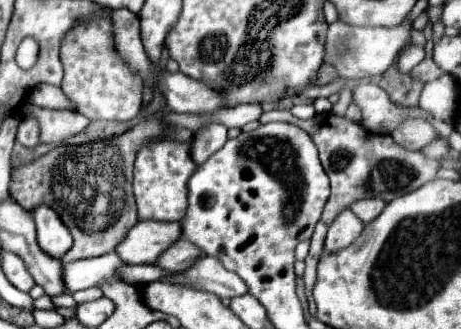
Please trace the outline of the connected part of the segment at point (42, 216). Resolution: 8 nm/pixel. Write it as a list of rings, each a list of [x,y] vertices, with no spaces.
[[[37,207],[33,211],[37,225],[37,243],[41,251],[55,259],[63,259],[63,255],[73,247],[73,239],[67,227],[61,223],[59,215],[49,207]]]

